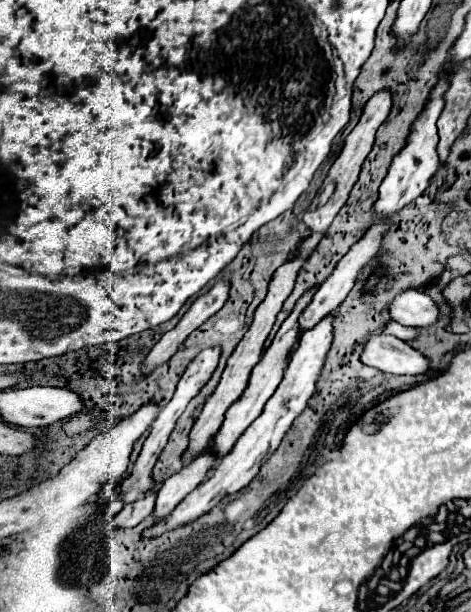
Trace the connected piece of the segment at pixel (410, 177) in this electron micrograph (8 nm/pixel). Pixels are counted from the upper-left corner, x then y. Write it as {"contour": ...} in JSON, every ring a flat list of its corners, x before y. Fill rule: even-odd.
{"contour":[[441,74,441,80,437,82,437,88,433,90,433,98,425,106,425,112,421,112,421,116,413,124,413,132,409,134,407,146,393,158,387,176,385,176,383,184,379,186,379,200,375,204,377,218,385,220,385,218,401,212,401,208,405,204,415,200,427,188,427,184,429,184,429,180,433,176,433,170,437,170,437,164,439,164,439,156,437,156,439,136,437,136,435,122,437,122,437,118,441,114,441,108,443,108,443,92,445,92,445,88,447,88,447,80]]}

